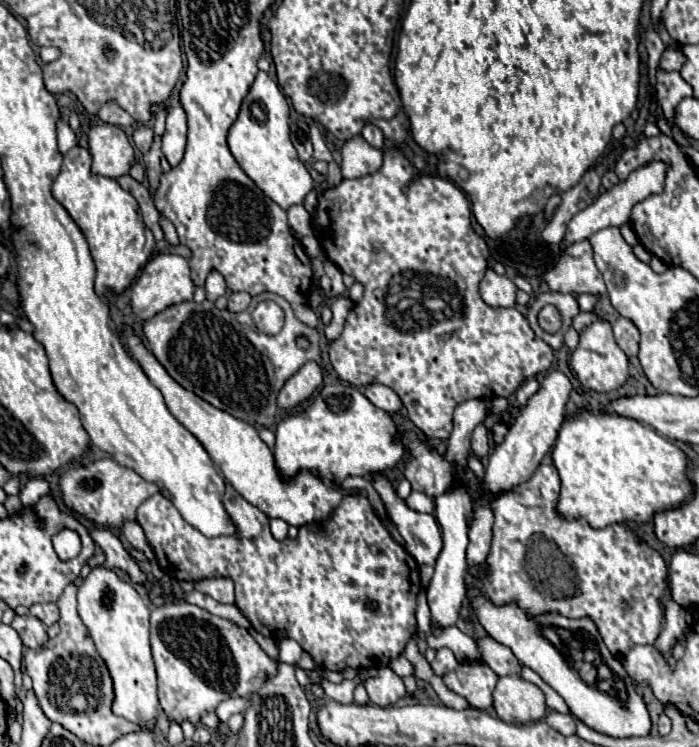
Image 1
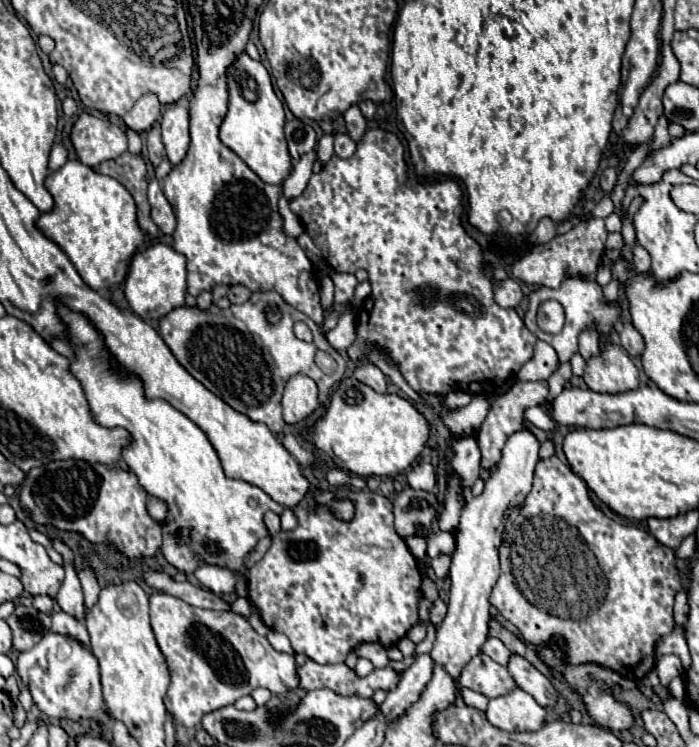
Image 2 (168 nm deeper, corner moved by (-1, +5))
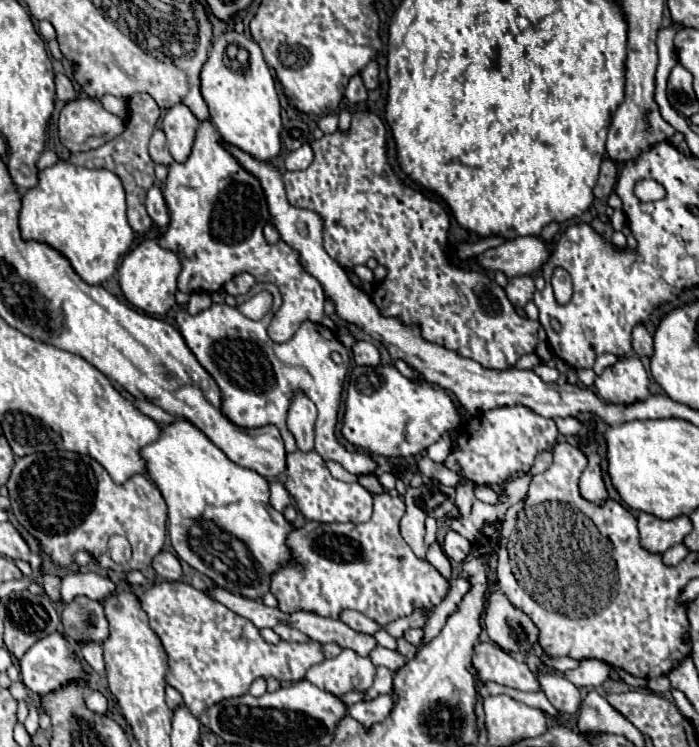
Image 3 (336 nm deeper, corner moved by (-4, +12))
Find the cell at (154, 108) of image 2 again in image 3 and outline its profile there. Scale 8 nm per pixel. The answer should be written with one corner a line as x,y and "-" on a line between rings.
134,94
128,100
128,120
126,120
126,130
114,140
114,144
104,144
96,150
88,152
78,152
70,156
70,162
76,166
86,166
86,168
106,168
114,172
126,190
126,202
128,202
128,222
136,234
144,234
150,230
152,220
146,216
146,192
154,184
154,162
148,154
148,140
154,132
154,126
160,118
160,108
154,102
150,94

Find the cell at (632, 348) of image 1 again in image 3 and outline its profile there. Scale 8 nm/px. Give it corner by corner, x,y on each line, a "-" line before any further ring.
640,324
632,330
632,348
638,356
650,356
654,346
652,346
652,336
650,332

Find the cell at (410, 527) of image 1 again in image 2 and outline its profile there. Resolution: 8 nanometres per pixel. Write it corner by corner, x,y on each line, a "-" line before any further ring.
439,531
433,537
427,537
427,555
439,557
439,555
453,555
455,553
455,537
451,533
443,533

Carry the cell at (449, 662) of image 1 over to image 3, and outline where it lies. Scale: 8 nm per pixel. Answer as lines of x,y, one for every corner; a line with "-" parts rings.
394,692
380,694
370,702
358,702
354,706
350,706
350,716
354,720
358,720
366,730
370,730
374,724
378,724
386,716
390,716
396,702
398,702
398,698

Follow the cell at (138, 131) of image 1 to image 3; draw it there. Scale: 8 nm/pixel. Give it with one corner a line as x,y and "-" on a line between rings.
156,130
150,138
150,158
154,160
154,164
172,164
174,158
168,152
168,144
166,144
166,136
162,130

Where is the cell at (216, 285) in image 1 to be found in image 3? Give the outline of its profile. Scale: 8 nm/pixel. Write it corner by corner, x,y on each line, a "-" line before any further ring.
194,292
190,296
190,302
188,302
188,312
190,314
198,314
200,310
206,310
212,306
212,300
210,300
210,294
206,292

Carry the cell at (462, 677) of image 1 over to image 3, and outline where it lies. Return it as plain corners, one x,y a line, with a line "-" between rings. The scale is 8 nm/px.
480,642
474,648
472,664
478,672
480,682
496,682
508,688
524,690
524,692
538,692
538,682
532,670
524,664
514,660
508,652
504,652
494,642

